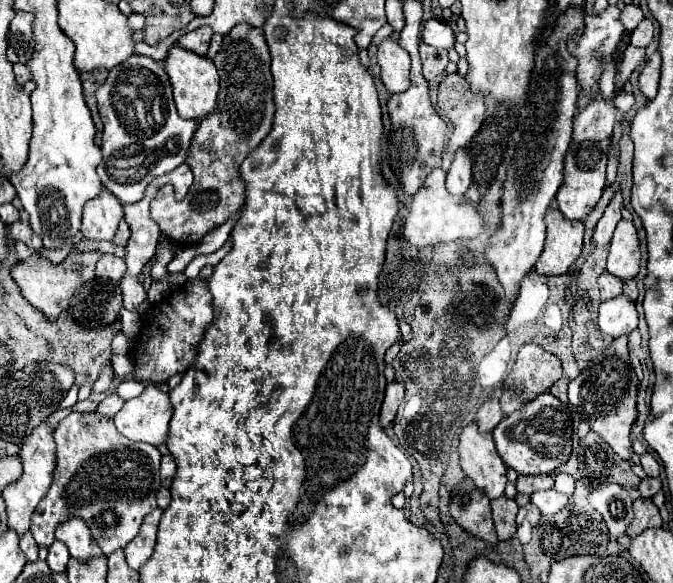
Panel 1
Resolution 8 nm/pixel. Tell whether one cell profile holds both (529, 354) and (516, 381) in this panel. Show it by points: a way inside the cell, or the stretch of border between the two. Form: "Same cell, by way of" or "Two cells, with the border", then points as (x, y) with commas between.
Same cell, by way of (523, 368)

